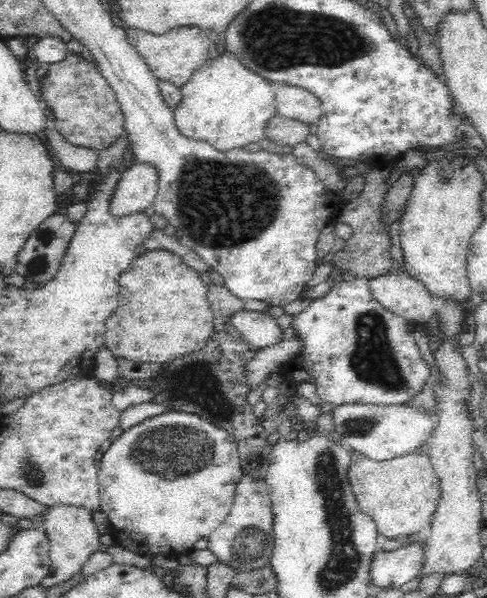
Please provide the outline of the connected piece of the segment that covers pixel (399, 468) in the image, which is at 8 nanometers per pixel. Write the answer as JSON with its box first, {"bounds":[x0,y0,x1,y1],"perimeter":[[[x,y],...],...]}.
{"bounds":[347,449,442,539],"perimeter":[[[422,449],[420,453],[408,453],[408,455],[402,457],[381,462],[374,461],[356,450],[350,450],[350,452],[351,462],[347,476],[352,491],[356,496],[360,510],[376,522],[380,535],[386,539],[394,539],[400,536],[408,537],[408,535],[418,533],[422,528],[430,526],[438,508],[442,490],[440,490],[439,477],[434,473],[430,456],[425,450]]]}

